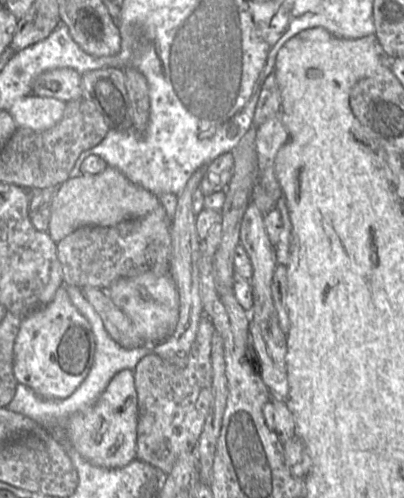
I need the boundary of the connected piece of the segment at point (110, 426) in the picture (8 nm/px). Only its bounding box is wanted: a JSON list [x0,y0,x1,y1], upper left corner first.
[59,369,138,469]

